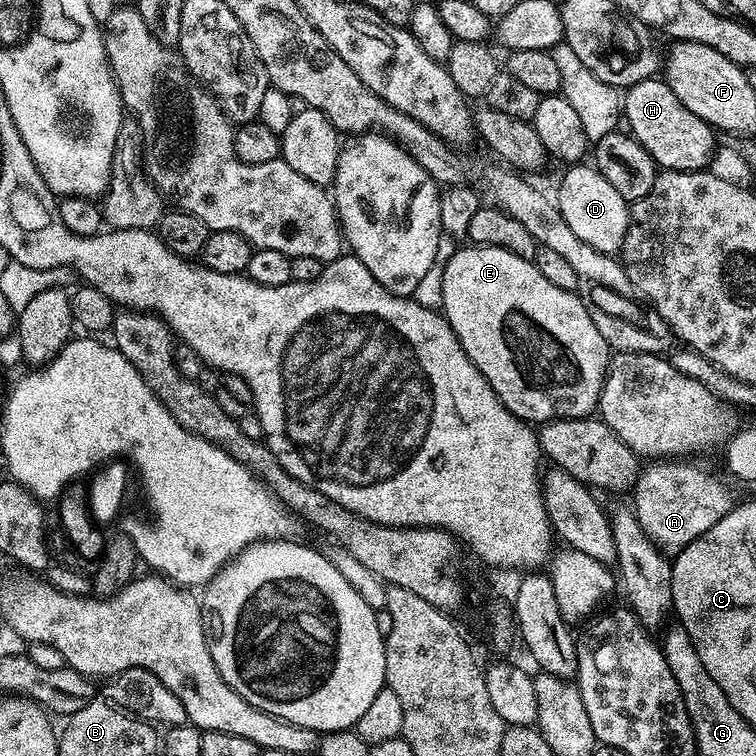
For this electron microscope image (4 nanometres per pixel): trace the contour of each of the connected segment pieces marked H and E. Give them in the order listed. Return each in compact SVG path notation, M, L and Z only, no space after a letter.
M660 78L643 80L627 89L622 96L622 116L626 121L627 131L651 154L652 161L670 172L698 172L707 169L713 152L718 147L718 136L713 128L702 118L698 118L698 114L686 110L686 106L678 102L678 94L674 94L674 90L670 90L670 86Z
M467 246L460 248L452 257L444 262L445 274L442 276L442 314L450 322L462 350L478 366L478 370L490 382L494 394L508 407L519 420L529 422L547 422L554 419L562 420L579 420L588 418L597 411L600 403L600 395L604 389L604 379L608 377L608 366L610 363L610 349L606 338L598 334L598 326L595 325L594 318L590 311L589 305L583 299L579 300L576 292L567 292L554 286L542 274L538 274L535 263L526 258L518 258L518 254L510 254L510 250L501 248L482 248L479 246Z

